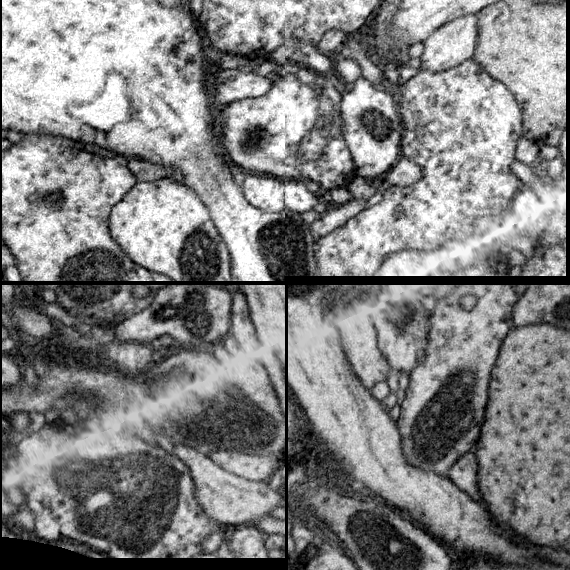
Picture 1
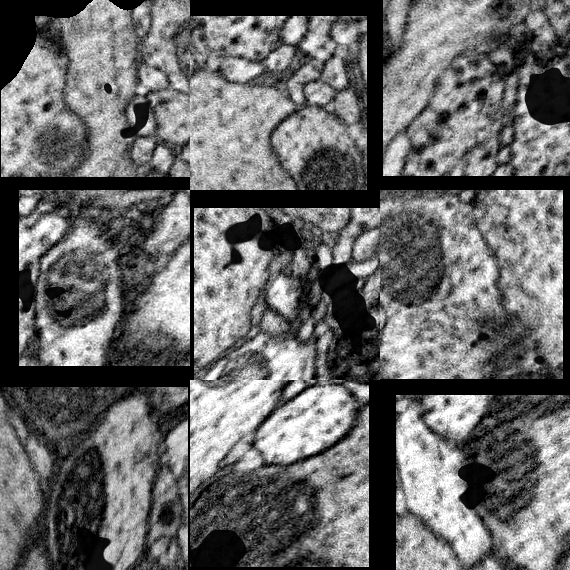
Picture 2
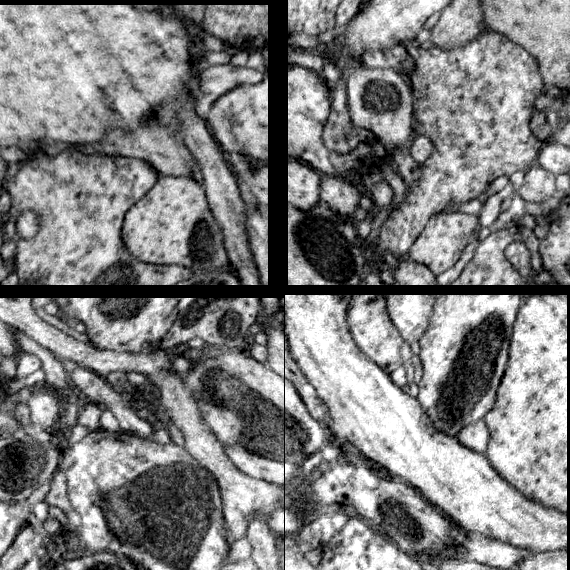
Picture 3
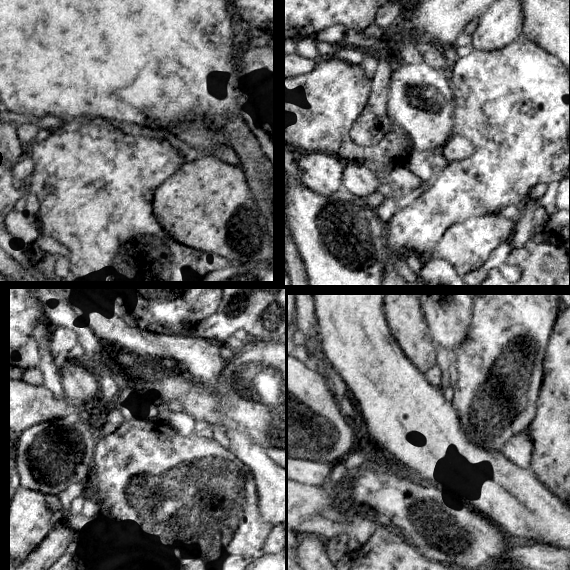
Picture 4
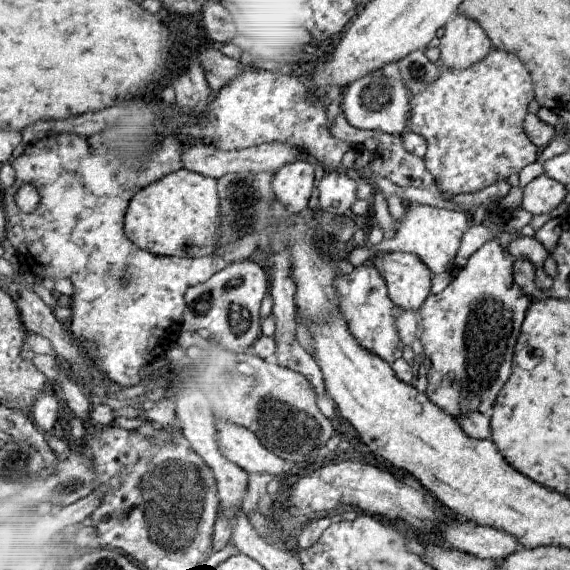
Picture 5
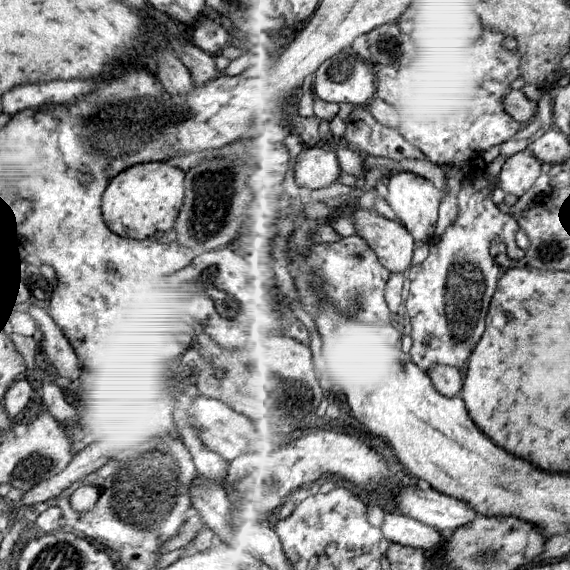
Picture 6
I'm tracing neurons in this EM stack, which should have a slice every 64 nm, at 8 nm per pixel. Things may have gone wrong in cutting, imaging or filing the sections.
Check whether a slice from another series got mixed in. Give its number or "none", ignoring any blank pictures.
2

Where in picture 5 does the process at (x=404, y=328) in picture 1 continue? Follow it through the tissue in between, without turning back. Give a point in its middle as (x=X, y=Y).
(x=409, y=283)

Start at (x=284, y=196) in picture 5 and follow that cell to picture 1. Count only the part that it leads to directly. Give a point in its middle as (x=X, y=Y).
(x=267, y=194)

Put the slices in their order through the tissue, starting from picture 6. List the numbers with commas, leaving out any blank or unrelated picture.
6, 5, 3, 4, 1

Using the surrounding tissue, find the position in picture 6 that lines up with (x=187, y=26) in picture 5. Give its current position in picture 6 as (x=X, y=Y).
(x=180, y=30)

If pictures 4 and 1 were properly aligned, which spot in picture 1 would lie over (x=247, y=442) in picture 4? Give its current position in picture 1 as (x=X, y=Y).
(x=183, y=438)

